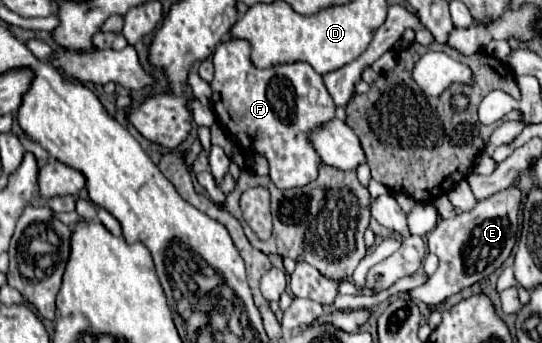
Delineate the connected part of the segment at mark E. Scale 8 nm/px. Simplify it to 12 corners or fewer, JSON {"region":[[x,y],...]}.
{"region":[[520,190],[452,220],[428,248],[436,274],[408,298],[436,308],[500,268],[516,244]]}

